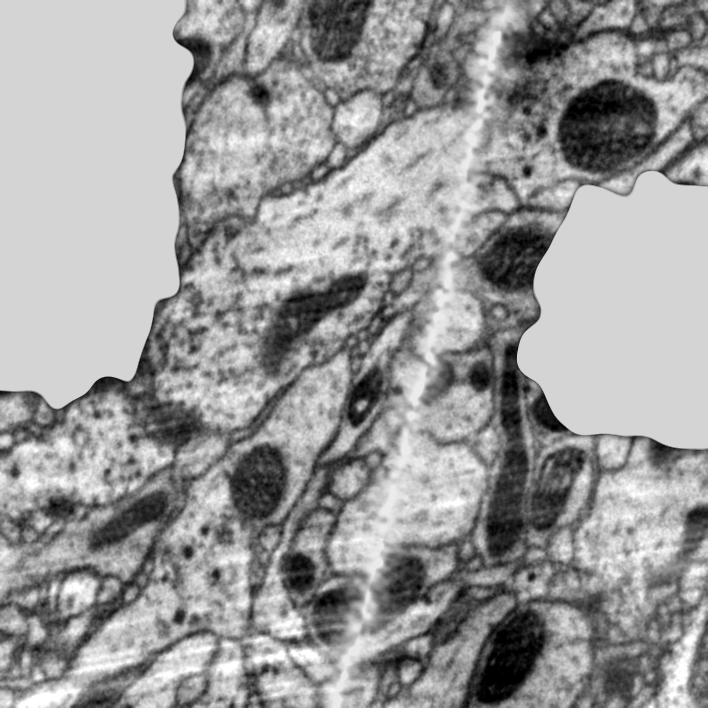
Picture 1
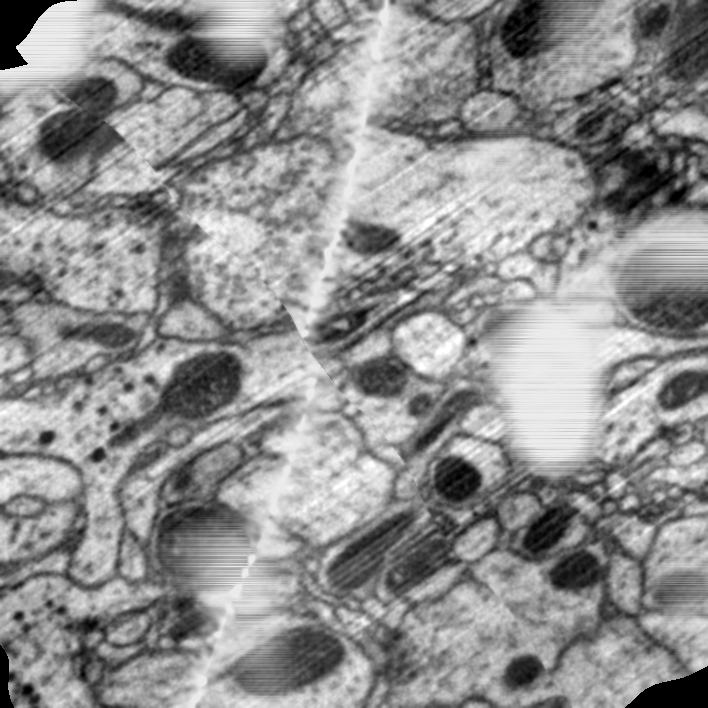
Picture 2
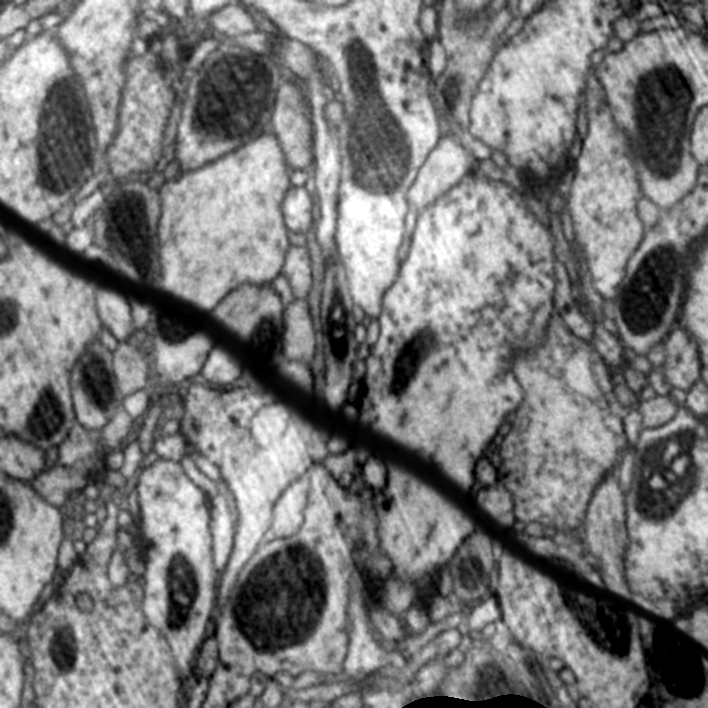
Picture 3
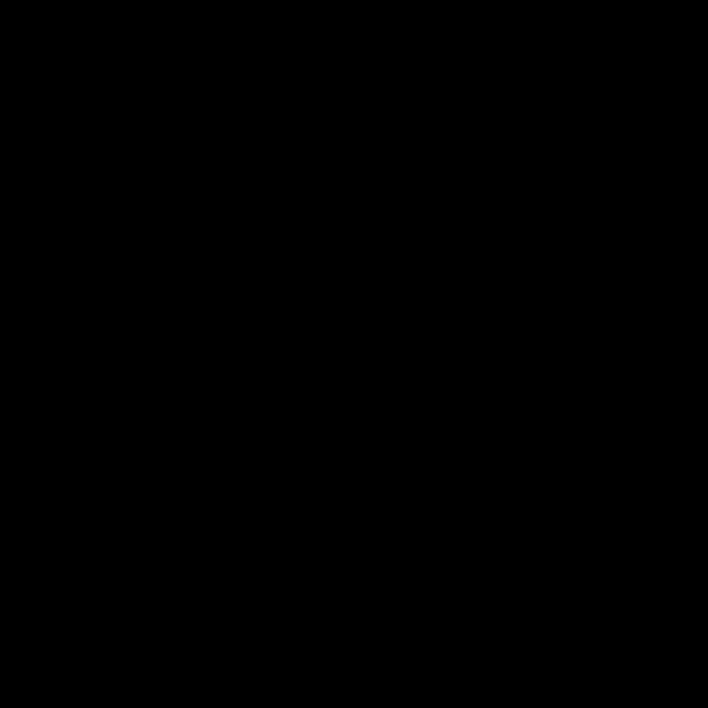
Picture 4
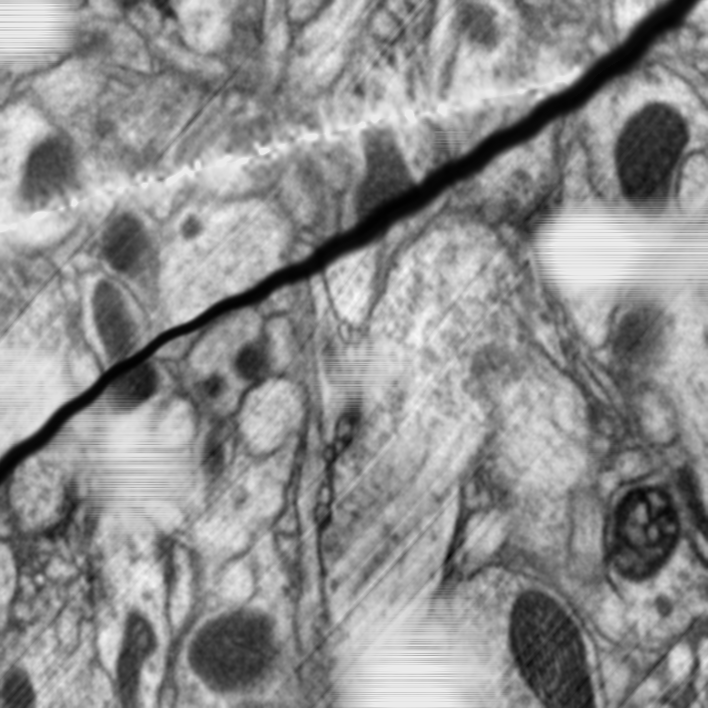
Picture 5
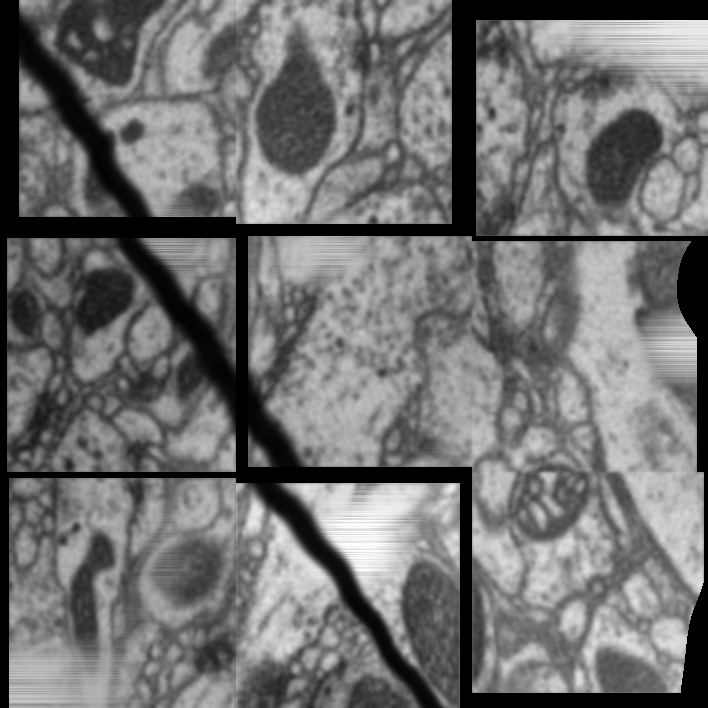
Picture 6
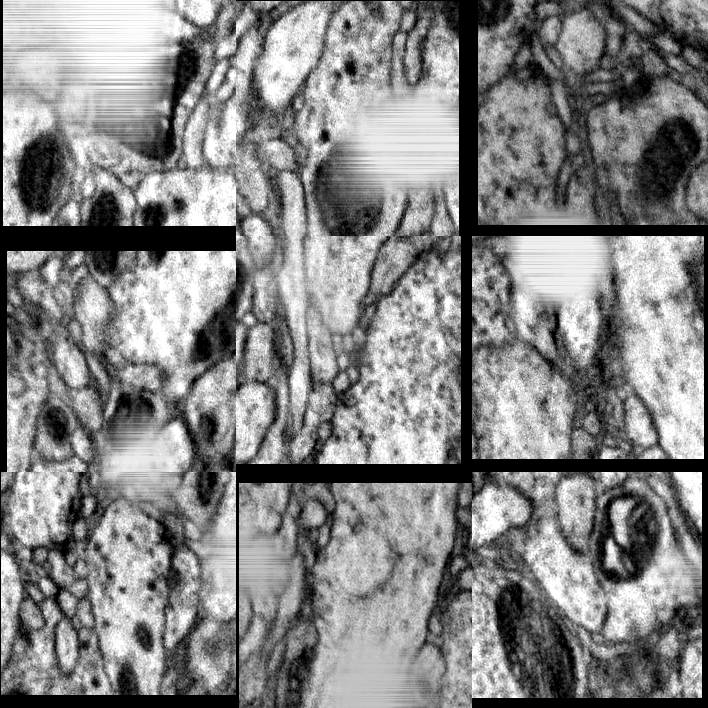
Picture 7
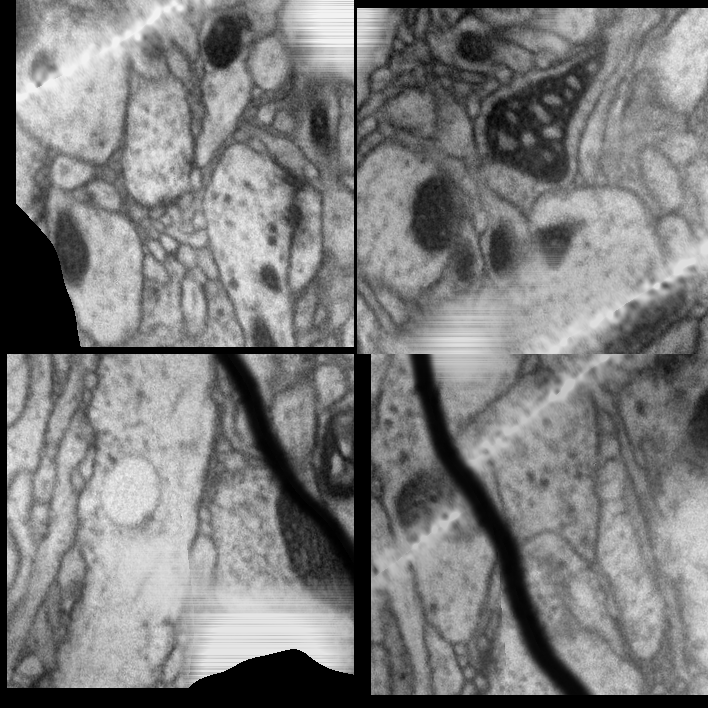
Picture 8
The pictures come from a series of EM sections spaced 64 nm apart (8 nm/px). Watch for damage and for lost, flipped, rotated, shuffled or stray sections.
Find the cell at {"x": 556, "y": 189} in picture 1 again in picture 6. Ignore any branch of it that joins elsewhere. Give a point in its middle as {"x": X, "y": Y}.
{"x": 196, "y": 501}

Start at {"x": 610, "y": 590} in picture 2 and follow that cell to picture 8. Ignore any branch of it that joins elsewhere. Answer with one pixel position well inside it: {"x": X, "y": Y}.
{"x": 66, "y": 175}

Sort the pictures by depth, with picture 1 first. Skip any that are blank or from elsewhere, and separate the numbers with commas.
1, 2, 3, 5, 6, 7, 8

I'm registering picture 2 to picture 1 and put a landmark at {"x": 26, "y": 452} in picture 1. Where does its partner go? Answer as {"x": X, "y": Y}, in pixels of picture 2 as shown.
{"x": 41, "y": 213}

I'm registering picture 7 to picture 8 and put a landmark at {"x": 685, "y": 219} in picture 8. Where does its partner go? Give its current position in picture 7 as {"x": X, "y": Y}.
{"x": 264, "y": 221}

